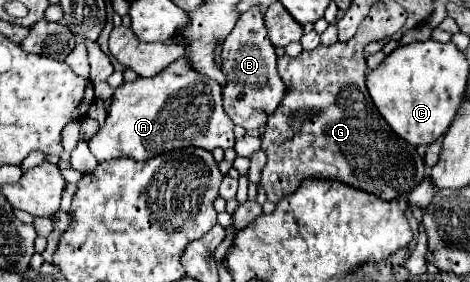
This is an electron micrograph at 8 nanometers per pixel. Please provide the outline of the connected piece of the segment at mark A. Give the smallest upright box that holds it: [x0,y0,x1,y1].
[89,56,235,162]

